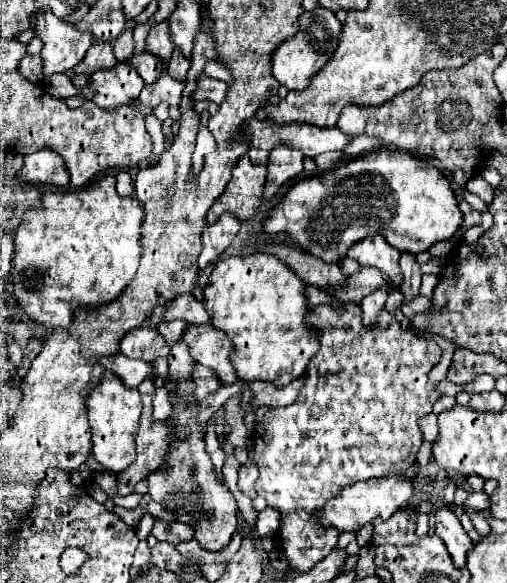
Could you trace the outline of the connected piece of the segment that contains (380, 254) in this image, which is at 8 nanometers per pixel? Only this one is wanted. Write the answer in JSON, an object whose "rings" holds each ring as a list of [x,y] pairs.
{"rings":[[[367,238],[367,242],[359,242],[351,246],[347,252],[347,258],[357,260],[361,266],[371,266],[383,272],[385,280],[393,286],[399,288],[403,284],[403,274],[399,268],[399,252],[391,250],[383,238]]]}

